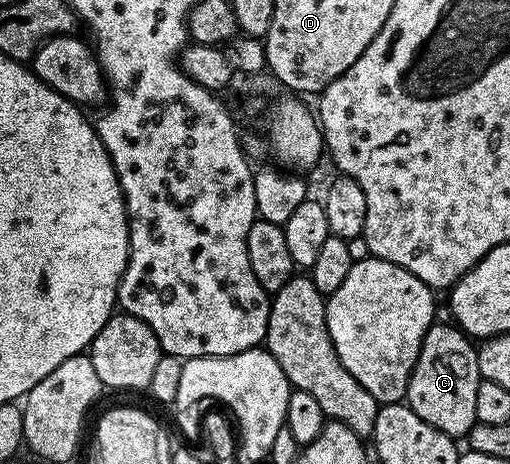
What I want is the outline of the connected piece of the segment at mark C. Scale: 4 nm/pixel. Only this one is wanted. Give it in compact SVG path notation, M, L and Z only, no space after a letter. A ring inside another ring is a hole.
M435 323L424 335L422 350L416 359L404 401L412 411L416 411L416 415L420 415L420 419L424 419L424 423L449 437L465 438L478 419L476 391L479 380L475 342L453 323Z

